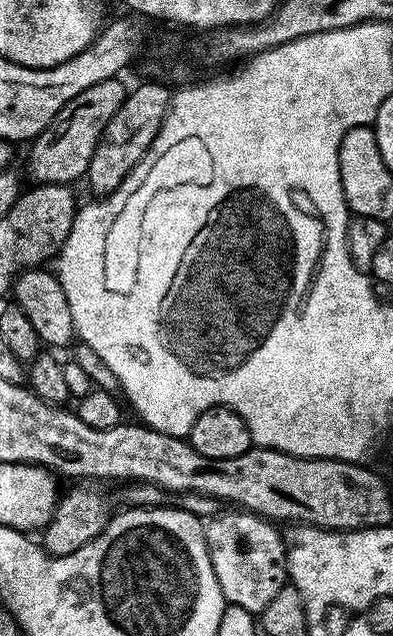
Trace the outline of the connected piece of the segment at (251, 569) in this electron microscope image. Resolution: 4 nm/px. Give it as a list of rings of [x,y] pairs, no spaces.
[[[225,509],[208,520],[205,529],[205,540],[211,557],[211,565],[215,569],[215,577],[219,581],[219,589],[223,593],[226,604],[234,603],[243,609],[260,613],[271,605],[279,589],[287,586],[289,566],[285,540],[280,530],[276,531],[274,524],[268,518],[254,515],[244,509]]]

